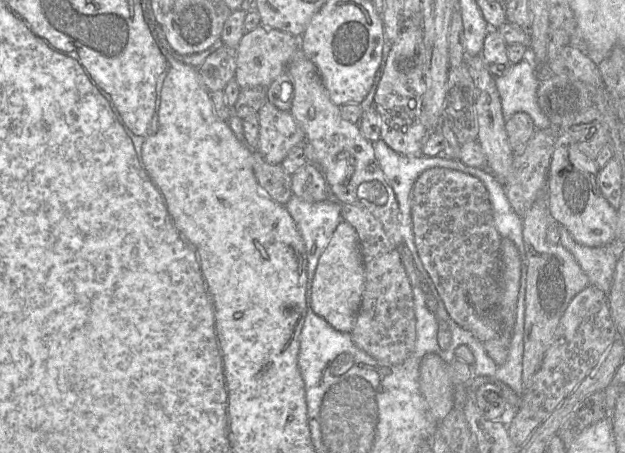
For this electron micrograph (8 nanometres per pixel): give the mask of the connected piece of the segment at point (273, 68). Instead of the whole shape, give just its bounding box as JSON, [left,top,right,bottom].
[234,26,299,88]

